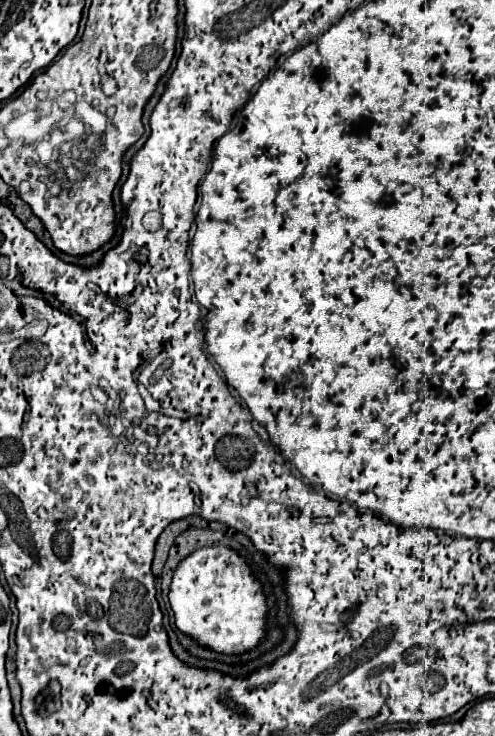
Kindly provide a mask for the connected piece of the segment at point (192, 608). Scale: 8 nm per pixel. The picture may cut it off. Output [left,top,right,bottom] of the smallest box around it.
[169,546,267,654]

